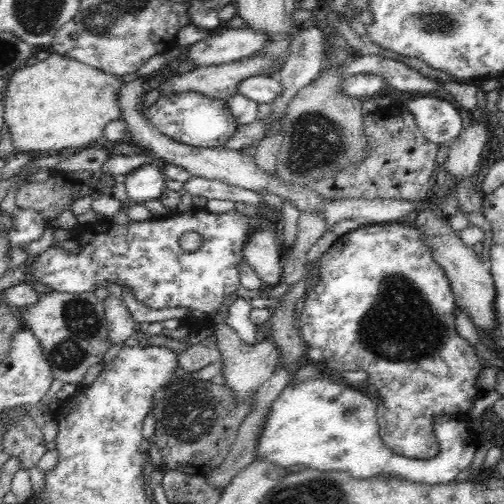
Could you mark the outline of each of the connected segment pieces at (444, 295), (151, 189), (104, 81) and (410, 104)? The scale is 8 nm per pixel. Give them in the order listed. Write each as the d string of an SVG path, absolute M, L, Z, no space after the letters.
M384 223L384 224L373 224L373 225L362 225L359 228L352 230L351 232L348 232L344 235L339 236L336 241L333 243L333 245L328 249L328 251L324 252L321 259L319 260L319 272L318 276L320 276L320 280L318 280L318 283L316 286L314 286L314 289L310 292L306 293L307 297L303 306L302 311L300 314L297 315L297 323L299 326L299 332L301 333L302 339L304 339L304 343L306 343L306 346L308 348L320 348L322 349L323 359L321 360L320 364L322 367L324 367L328 372L341 372L341 371L364 371L368 375L368 382L372 386L375 386L376 392L378 392L378 398L380 398L380 401L382 402L378 405L378 411L377 411L377 424L379 425L379 437L384 442L384 445L389 449L392 450L396 455L400 455L401 457L408 457L408 458L417 458L417 459L430 459L432 456L436 456L438 453L440 453L439 445L437 444L437 439L435 438L434 433L434 422L437 417L440 417L441 415L454 415L455 413L462 413L462 414L468 414L469 411L473 408L473 405L475 404L475 400L479 398L481 394L484 394L484 392L481 392L479 388L477 387L477 380L481 373L481 362L479 361L479 356L477 355L477 352L475 351L475 348L467 341L464 340L464 337L461 337L458 334L458 331L456 331L456 315L454 315L454 312L456 312L457 304L454 300L454 295L452 294L452 289L450 288L450 281L448 281L448 277L446 277L446 273L444 273L444 270L442 270L442 267L436 263L434 260L434 255L432 255L432 251L430 251L430 247L426 247L426 239L424 239L424 235L422 235L422 231L420 229L412 228L406 225L401 225L400 223Z
M144 164L141 168L126 175L124 184L127 199L132 204L129 207L122 206L122 210L127 212L130 207L137 205L137 202L160 199L165 181L164 174L155 164Z
M50 53L43 61L31 66L22 66L7 77L4 92L4 122L8 125L15 150L33 156L58 154L81 150L96 142L108 122L120 119L118 90L125 84L122 77L88 66L72 57Z
M423 94L408 99L405 108L413 114L416 124L426 137L426 140L436 143L439 146L452 142L463 129L458 107L448 97L440 99L437 95L426 94L426 96L424 96Z

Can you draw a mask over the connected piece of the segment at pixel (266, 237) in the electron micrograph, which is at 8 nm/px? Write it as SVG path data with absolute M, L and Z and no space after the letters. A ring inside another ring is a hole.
M256 224L242 248L243 260L254 269L266 288L279 284L284 275L280 267L280 245L274 235L272 230Z

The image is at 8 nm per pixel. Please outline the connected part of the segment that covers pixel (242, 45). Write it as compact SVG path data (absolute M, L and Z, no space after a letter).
M252 28L228 29L226 31L214 32L209 38L190 45L187 52L187 59L194 63L194 68L208 65L219 65L234 62L254 54L258 54L269 42L269 34Z

